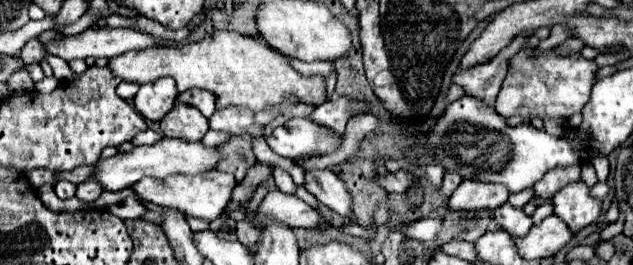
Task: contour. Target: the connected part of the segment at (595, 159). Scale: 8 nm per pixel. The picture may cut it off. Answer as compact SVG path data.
M592 156L590 158L591 164L596 169L596 175L598 175L598 181L606 181L610 172L610 164L607 157Z

